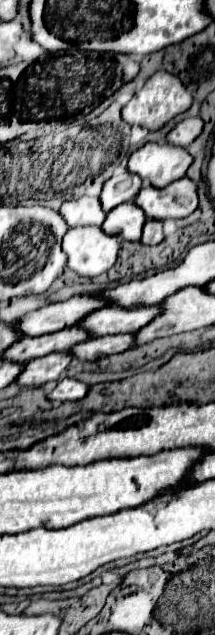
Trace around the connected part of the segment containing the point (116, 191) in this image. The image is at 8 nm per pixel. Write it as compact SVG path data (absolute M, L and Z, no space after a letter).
M117 174L111 176L101 192L101 206L105 212L111 212L115 206L123 202L133 202L137 192L141 190L143 180L137 174Z

